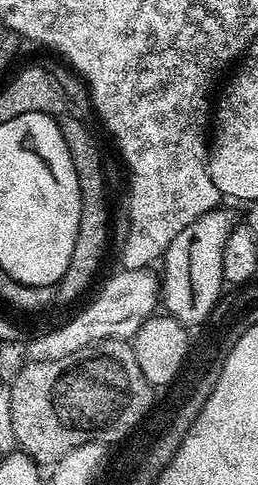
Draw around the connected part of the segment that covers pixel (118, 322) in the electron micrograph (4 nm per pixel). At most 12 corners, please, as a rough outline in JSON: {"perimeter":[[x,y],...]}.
{"perimeter":[[117,269],[62,327],[29,343],[33,361],[105,339],[132,340],[159,307],[159,275]]}

